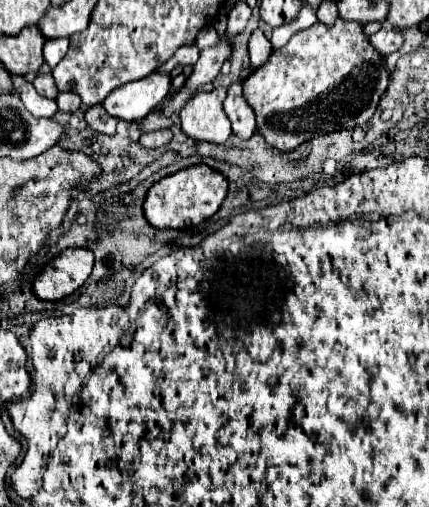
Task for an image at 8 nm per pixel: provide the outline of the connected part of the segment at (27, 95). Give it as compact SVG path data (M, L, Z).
M27 83L16 90L22 103L26 105L26 109L34 115L34 117L54 117L54 113L58 111L56 101L52 99L44 99L39 95L32 83Z

